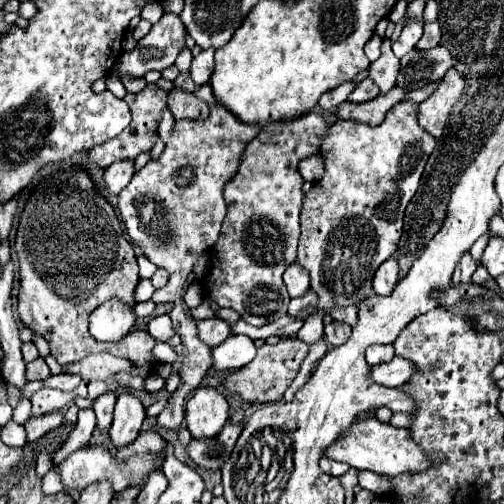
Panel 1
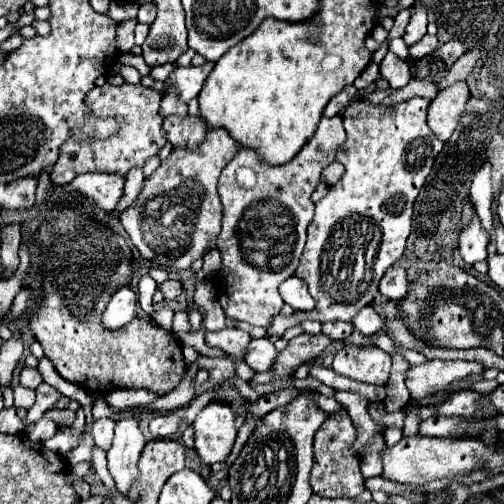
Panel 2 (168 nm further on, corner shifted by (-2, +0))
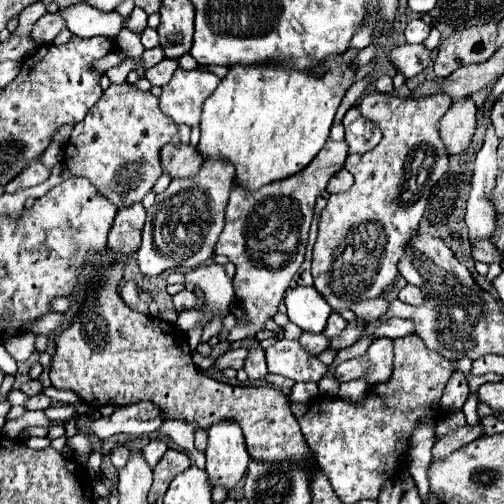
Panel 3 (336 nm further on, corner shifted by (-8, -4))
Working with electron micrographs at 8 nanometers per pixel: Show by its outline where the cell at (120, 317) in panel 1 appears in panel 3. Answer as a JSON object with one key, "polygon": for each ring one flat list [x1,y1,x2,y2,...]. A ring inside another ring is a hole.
{"polygon":[[126,282,120,296,126,302,126,306,136,308,136,304,138,304,138,286,136,286,136,282]]}

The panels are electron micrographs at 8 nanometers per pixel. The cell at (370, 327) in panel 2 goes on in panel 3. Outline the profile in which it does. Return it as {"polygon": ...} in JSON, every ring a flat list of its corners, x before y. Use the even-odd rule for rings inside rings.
{"polygon":[[390,318,388,322,380,322,374,330,376,338,402,338,406,334,412,334,414,332,414,324,408,322,408,320,402,320,402,318]]}

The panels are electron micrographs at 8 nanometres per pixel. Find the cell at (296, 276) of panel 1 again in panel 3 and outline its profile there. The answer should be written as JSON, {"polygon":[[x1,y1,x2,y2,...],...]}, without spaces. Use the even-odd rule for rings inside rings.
{"polygon":[[296,286,286,290,284,304,288,308,288,318,306,332,322,332,330,316,330,306,316,292,314,286]]}

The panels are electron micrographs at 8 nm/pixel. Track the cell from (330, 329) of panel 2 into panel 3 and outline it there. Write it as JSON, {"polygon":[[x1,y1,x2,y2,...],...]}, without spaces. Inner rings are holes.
{"polygon":[[330,314,328,324,326,324,326,328,324,328,324,336,326,336,326,338,338,336,338,334,346,328,346,324,348,324,348,322,346,322,340,314]]}

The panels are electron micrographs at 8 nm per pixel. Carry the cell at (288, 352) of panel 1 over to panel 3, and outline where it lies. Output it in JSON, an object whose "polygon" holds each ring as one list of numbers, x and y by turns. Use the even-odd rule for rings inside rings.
{"polygon":[[350,322,344,330,342,330,342,334,338,336,338,338,332,338,330,340,330,350,340,350,340,348,348,348,348,346,352,346,356,340,358,340,358,334,360,334,360,330,356,328,356,324,354,322]]}

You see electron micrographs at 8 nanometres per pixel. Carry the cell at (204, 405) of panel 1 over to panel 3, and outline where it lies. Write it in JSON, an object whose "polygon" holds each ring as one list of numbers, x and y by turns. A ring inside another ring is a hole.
{"polygon":[[216,422,208,428,206,448,206,472,212,486,224,486,232,490,248,468,248,450,244,450,244,436,236,422]]}

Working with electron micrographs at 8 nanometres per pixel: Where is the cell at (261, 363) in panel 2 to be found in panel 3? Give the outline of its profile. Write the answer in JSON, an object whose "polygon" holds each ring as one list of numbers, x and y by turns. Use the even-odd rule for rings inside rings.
{"polygon":[[276,340,266,350,266,360,268,360,268,372,280,374,284,378,290,378,294,382,318,382,327,366,318,362,316,356,308,354,298,340],[318,364,318,368,316,368]]}

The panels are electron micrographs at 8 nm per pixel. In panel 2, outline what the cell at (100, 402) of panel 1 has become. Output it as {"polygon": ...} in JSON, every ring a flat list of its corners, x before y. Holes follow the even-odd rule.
{"polygon":[[108,418,94,420,92,436,96,440,96,446,102,448,104,452,108,452,112,446,112,438,114,438,114,420,108,420]]}

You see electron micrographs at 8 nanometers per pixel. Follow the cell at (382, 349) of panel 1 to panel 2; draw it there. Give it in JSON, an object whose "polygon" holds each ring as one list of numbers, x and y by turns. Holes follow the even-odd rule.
{"polygon":[[345,345,332,362,332,370,364,384,384,386,388,382,392,358,378,346]]}

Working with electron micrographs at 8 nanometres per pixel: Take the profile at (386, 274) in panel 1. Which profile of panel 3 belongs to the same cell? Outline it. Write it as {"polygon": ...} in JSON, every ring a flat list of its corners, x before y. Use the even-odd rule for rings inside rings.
{"polygon":[[406,284,406,286,404,286,400,292,398,292,398,298,400,298,402,302,414,304,414,306,422,304,422,294,420,294,420,288,416,288,416,286,410,286,410,284]]}

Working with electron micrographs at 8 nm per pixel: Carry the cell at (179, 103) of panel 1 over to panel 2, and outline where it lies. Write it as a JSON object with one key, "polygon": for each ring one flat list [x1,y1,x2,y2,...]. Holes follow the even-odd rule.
{"polygon":[[168,116,162,124,162,130,166,132,166,140,172,144,172,148,198,148,202,140,206,138,206,124,200,118,180,118,180,116]]}

